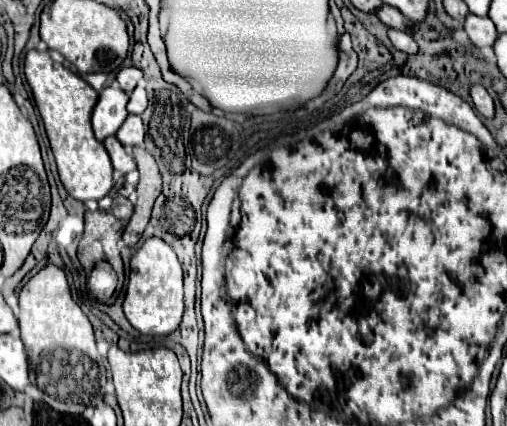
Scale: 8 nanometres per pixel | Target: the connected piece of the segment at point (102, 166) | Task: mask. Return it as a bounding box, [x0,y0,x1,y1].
[24,51,112,201]

